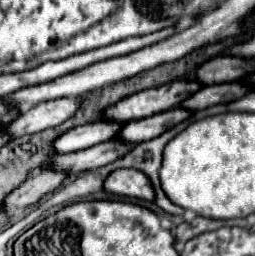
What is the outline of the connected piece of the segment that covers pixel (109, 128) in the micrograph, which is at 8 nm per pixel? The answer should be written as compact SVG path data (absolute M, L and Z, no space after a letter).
M105 120L77 126L77 128L65 132L61 138L57 138L57 142L53 142L53 148L61 154L85 150L91 146L115 140L123 126L125 126L125 122L105 122Z

